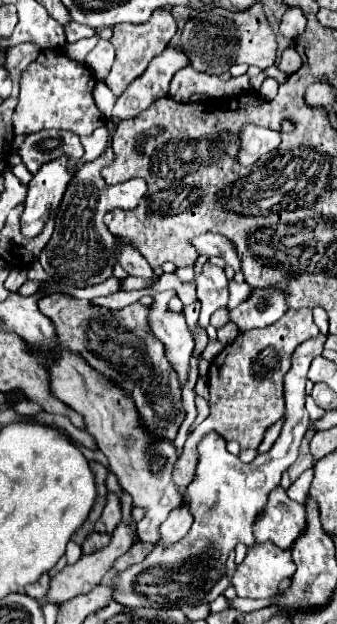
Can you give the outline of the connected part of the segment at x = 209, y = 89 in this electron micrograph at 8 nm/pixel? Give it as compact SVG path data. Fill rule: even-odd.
M184 66L174 74L170 82L168 96L176 102L186 102L192 94L202 94L206 98L230 98L248 92L248 76L230 78L228 82L220 80L218 76L196 72L192 66Z

